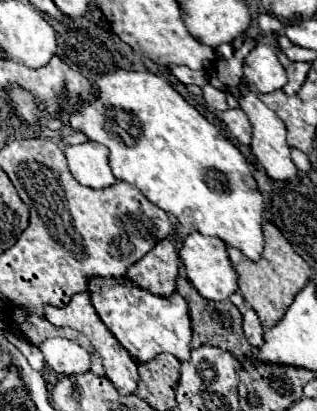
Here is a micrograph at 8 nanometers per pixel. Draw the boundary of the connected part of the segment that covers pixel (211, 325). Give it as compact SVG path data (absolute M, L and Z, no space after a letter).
M180 276L176 278L176 292L188 302L188 310L190 310L190 320L192 320L192 348L198 348L198 346L204 346L204 344L210 344L210 346L218 346L222 350L228 350L232 352L236 358L244 360L252 348L250 344L246 342L244 338L244 332L242 332L242 314L238 312L238 308L230 302L230 300L224 300L224 302L212 302L212 300L206 300L198 294L198 290L186 280L186 276Z

